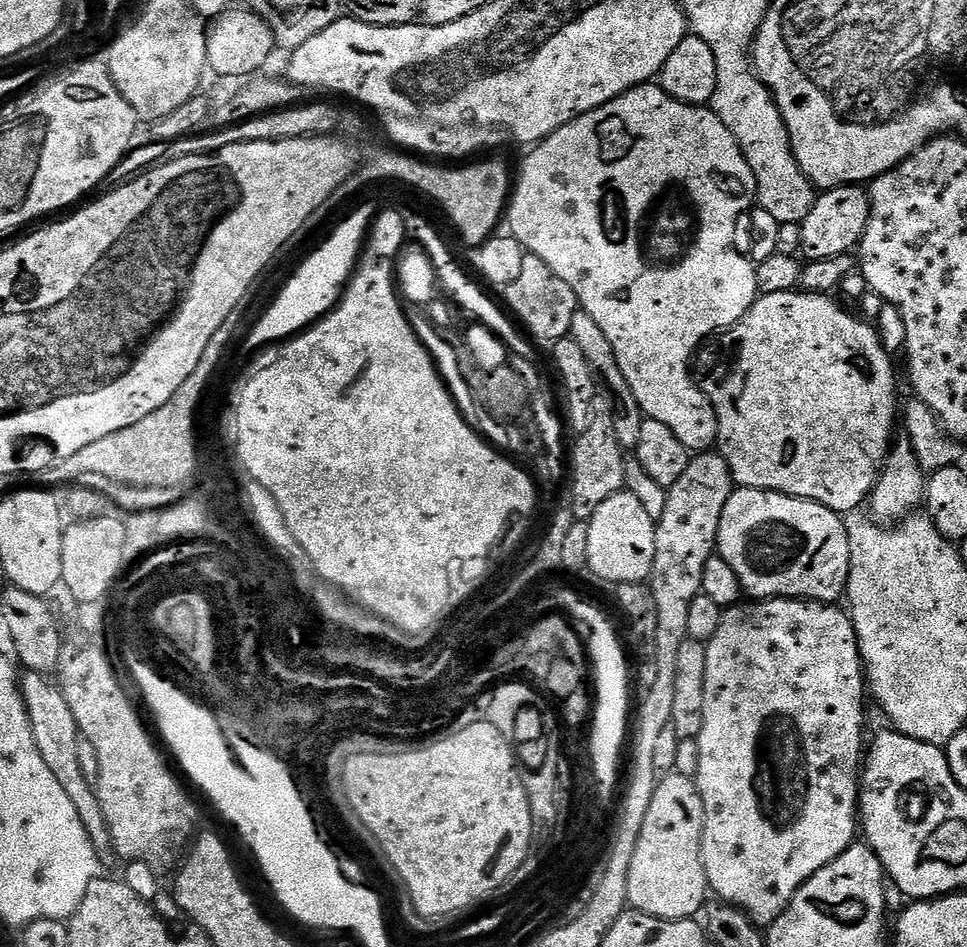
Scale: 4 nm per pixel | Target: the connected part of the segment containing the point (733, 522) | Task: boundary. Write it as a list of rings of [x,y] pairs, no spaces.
[[[737,487],[722,510],[716,546],[718,555],[730,562],[738,576],[741,593],[756,602],[818,600],[821,604],[830,604],[839,601],[848,587],[850,542],[845,517],[813,500],[768,492],[764,488]]]

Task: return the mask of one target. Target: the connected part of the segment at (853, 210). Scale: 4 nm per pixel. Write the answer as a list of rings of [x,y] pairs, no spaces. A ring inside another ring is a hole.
[[[860,186],[829,188],[816,197],[810,214],[806,214],[800,225],[802,242],[800,252],[805,261],[834,258],[838,254],[849,254],[864,237],[866,222],[870,218],[870,202],[867,191]]]

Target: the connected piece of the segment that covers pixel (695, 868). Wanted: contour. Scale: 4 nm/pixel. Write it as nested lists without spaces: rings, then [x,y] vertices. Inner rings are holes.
[[[665,775],[657,783],[654,798],[650,798],[650,810],[646,810],[646,822],[642,822],[638,846],[630,862],[628,902],[635,911],[663,920],[687,920],[695,917],[700,907],[705,907],[704,895],[709,895],[710,889],[700,853],[703,833],[704,803],[696,788],[695,779],[690,776]]]

